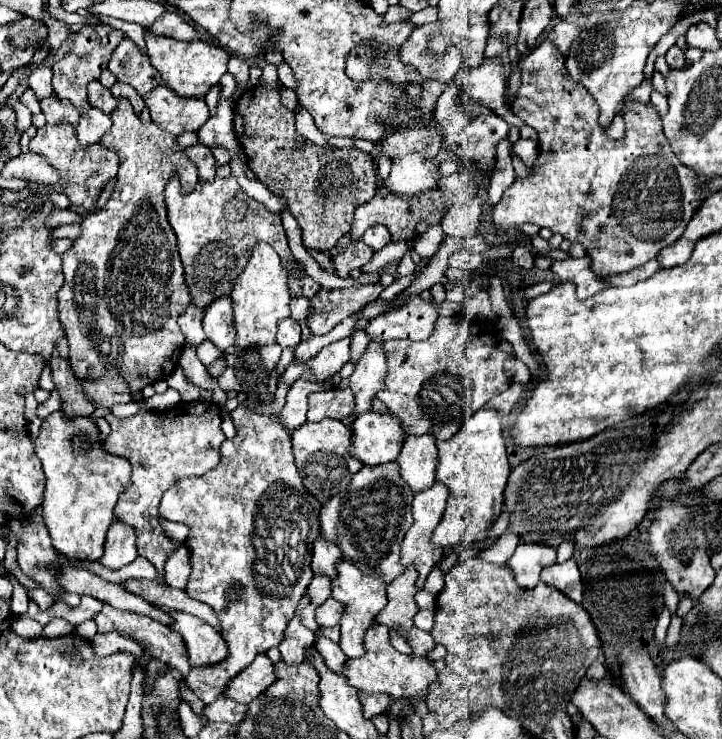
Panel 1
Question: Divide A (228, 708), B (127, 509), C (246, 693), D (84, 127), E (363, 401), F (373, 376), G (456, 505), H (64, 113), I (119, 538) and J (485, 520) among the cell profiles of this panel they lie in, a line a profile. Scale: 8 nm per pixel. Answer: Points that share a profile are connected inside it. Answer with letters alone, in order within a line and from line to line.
A
B
C
D
E F
G J
H
I

